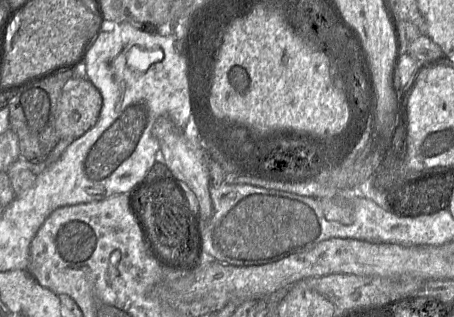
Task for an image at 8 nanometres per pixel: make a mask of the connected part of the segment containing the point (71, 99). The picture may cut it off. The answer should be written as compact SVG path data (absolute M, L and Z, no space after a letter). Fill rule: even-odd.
M73 78L63 88L56 109L60 139L75 140L97 122L102 108L99 90L87 78Z

